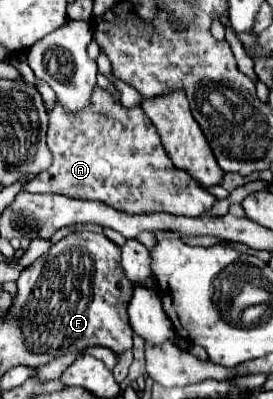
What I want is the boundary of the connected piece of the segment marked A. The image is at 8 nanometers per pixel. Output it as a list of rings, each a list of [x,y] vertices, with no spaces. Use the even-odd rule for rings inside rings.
[[[99,86],[93,88],[89,106],[77,114],[55,104],[49,116],[47,146],[53,162],[23,190],[39,194],[61,194],[77,200],[97,200],[127,214],[185,214],[201,216],[217,198],[199,188],[183,170],[175,170],[161,138],[141,106],[123,108],[119,98]]]

